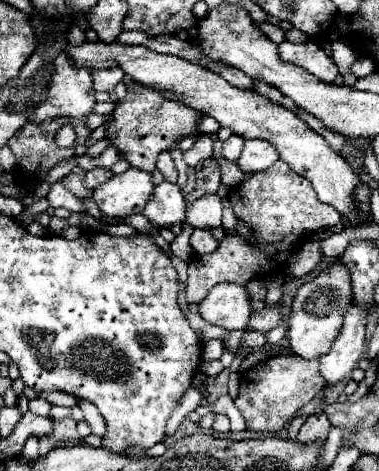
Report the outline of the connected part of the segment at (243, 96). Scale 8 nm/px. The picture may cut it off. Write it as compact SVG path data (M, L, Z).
M84 42L80 46L68 44L66 54L70 56L76 68L100 70L100 68L120 66L134 82L148 86L148 88L156 88L166 98L184 102L186 106L198 112L204 112L206 116L216 118L220 126L230 128L236 136L242 136L244 140L260 138L260 140L270 142L278 150L280 160L284 160L294 172L300 172L300 176L310 178L310 184L322 202L332 204L348 220L356 218L354 188L356 188L358 176L352 172L350 164L340 154L336 154L320 134L310 130L292 110L286 110L284 106L252 90L236 88L228 84L222 76L208 72L208 68L200 68L198 64L192 64L172 54L158 54L146 46L126 46L118 42L112 42L112 44Z

